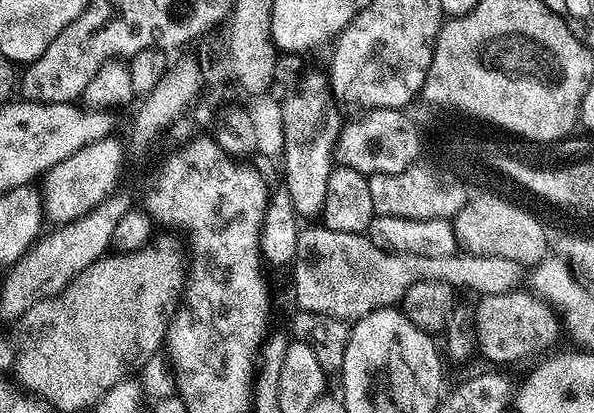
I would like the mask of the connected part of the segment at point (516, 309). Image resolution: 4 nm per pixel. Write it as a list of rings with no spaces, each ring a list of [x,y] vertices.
[[[516,288],[504,294],[484,294],[476,301],[479,303],[475,306],[473,342],[478,353],[480,350],[491,362],[519,362],[522,358],[531,357],[534,359],[550,351],[550,346],[561,338],[561,326],[555,312],[542,299],[536,298],[534,293],[524,290]]]

